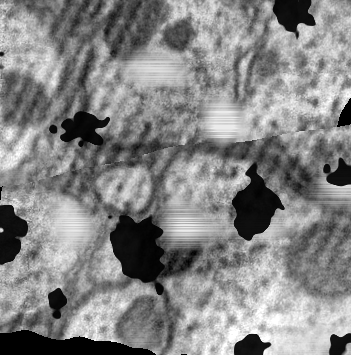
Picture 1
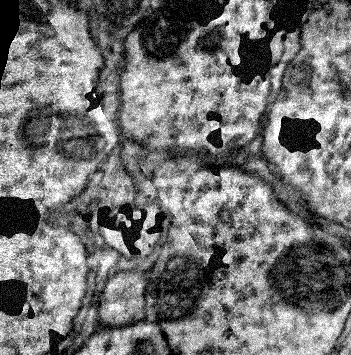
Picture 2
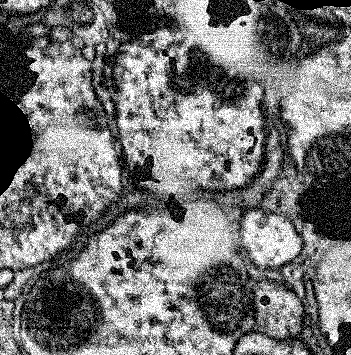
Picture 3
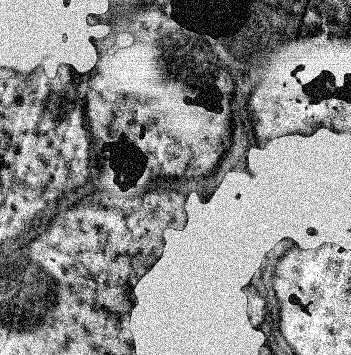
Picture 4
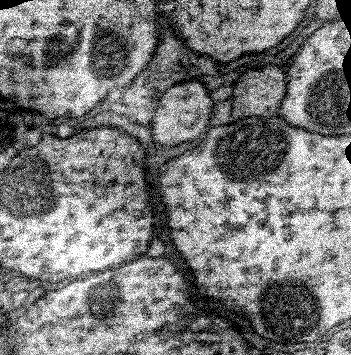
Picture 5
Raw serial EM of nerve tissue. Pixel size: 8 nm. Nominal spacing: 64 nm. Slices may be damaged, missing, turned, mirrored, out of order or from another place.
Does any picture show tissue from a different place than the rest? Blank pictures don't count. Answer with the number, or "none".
none

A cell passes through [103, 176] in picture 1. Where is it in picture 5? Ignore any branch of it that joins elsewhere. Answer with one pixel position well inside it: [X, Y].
[182, 114]

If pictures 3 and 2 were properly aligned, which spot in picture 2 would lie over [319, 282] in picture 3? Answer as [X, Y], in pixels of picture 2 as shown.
[84, 267]

